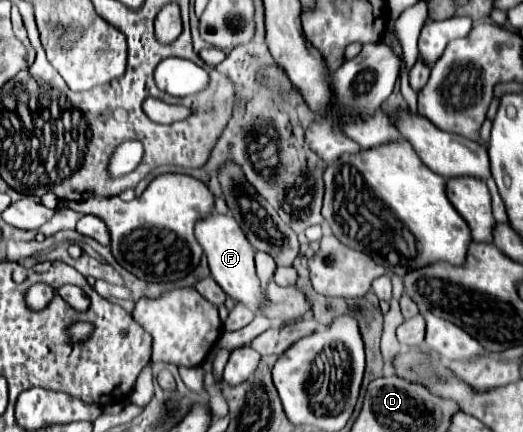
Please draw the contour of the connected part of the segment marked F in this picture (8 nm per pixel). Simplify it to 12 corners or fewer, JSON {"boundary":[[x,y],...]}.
{"boundary":[[231,215],[195,225],[211,277],[259,315],[255,249]]}

